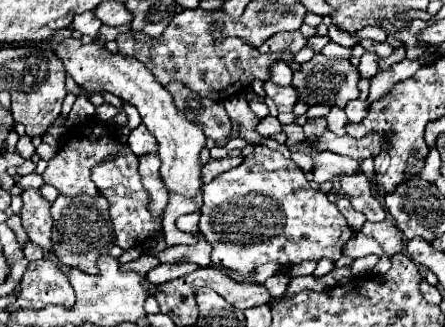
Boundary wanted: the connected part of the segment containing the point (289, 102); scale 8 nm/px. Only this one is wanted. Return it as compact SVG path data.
M268 81L268 83L264 83L264 91L276 103L280 113L290 113L294 109L294 103L298 101L298 93L294 93L292 85L282 87L282 85L276 85L276 83Z

